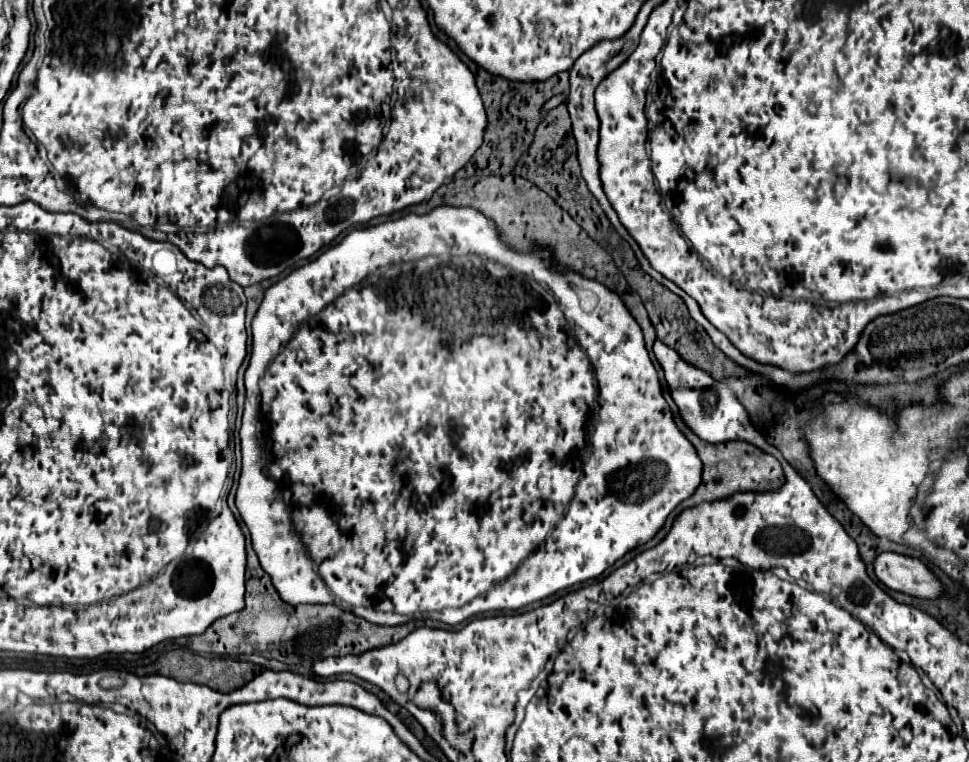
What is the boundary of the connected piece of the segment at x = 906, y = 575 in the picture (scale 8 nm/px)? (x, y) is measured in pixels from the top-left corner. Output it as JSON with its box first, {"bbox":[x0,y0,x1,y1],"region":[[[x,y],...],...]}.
{"bbox":[873,553,941,599],"region":[[[881,553],[873,559],[875,577],[889,589],[907,595],[935,599],[941,593],[941,583],[925,563],[899,553]]]}

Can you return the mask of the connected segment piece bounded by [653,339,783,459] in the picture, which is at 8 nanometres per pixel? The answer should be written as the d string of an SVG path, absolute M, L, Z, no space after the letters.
M659 339L653 345L653 353L657 357L657 361L661 363L663 371L665 371L665 379L667 385L671 389L671 397L675 401L675 405L679 407L679 413L683 417L683 421L691 427L693 433L697 433L703 441L709 443L719 443L719 441L733 441L733 439L743 439L759 449L763 449L769 455L775 455L777 459L781 459L783 455L767 443L765 435L753 427L749 413L745 411L745 407L741 405L741 401L737 399L737 395L727 389L727 385L711 379L709 373L705 373L703 369L687 363L683 357L679 357L677 351L673 351L669 345L661 343Z

